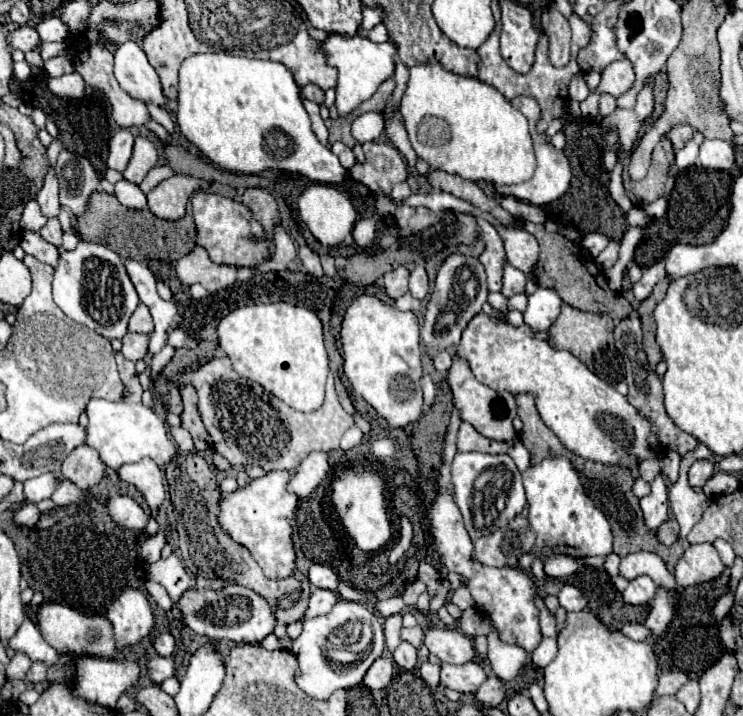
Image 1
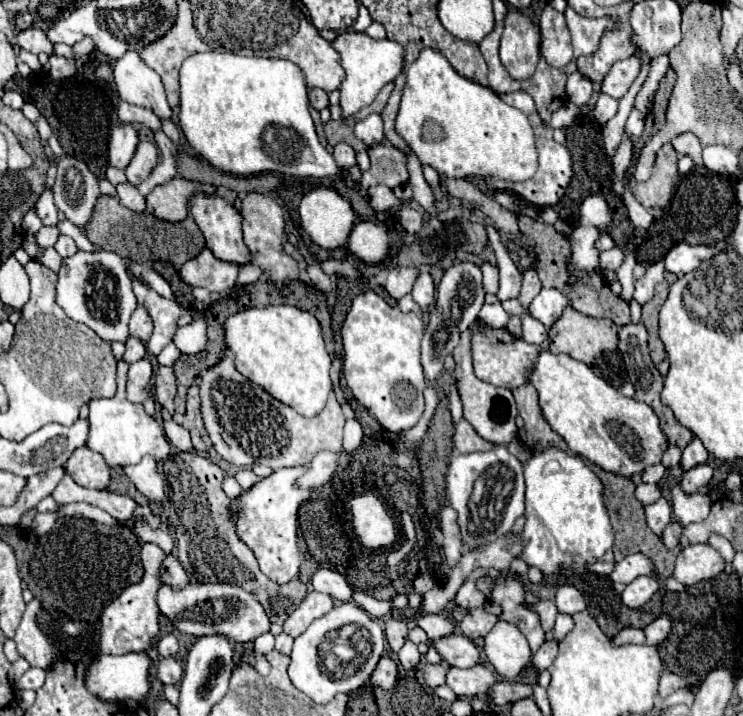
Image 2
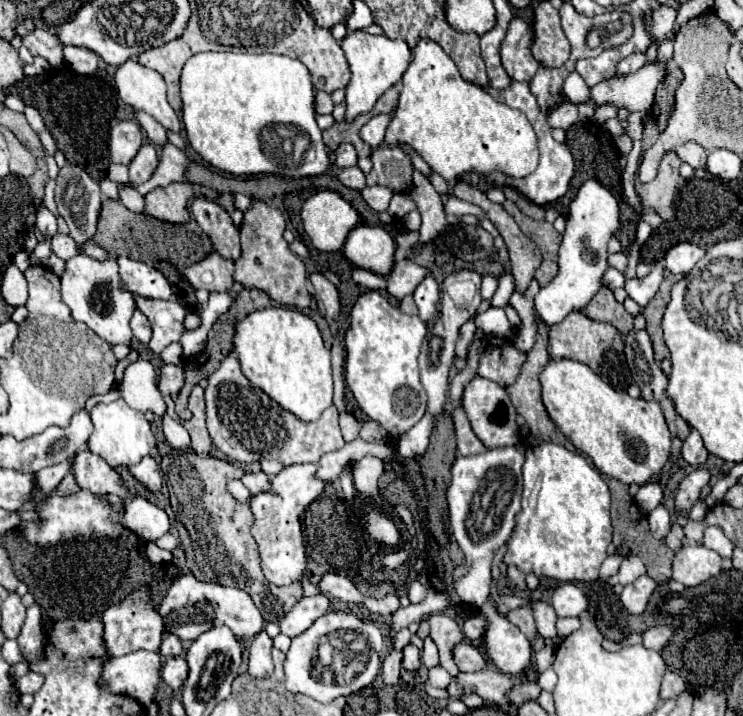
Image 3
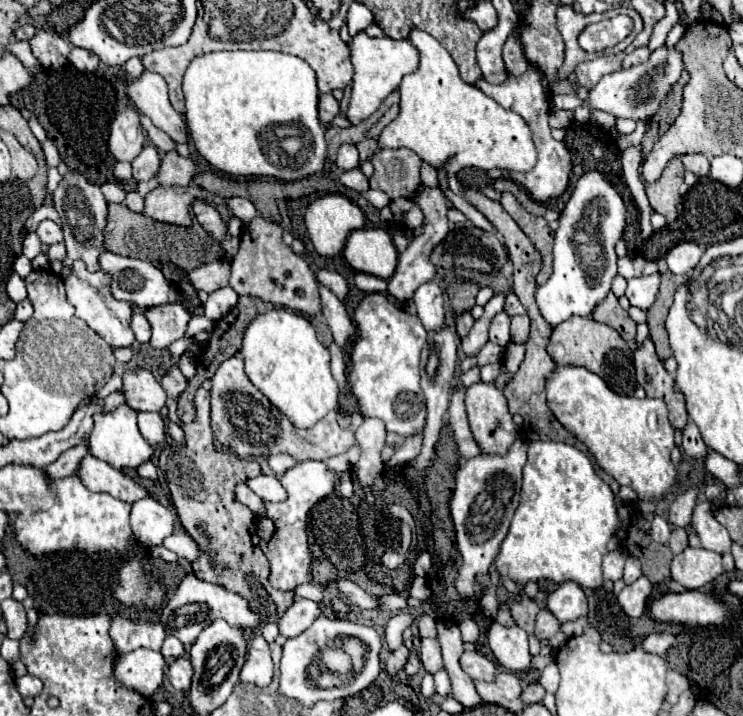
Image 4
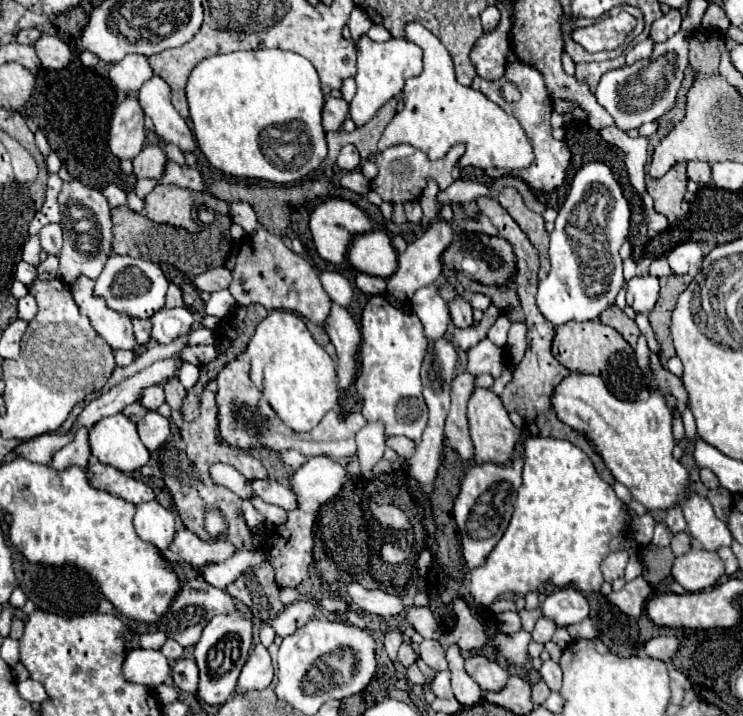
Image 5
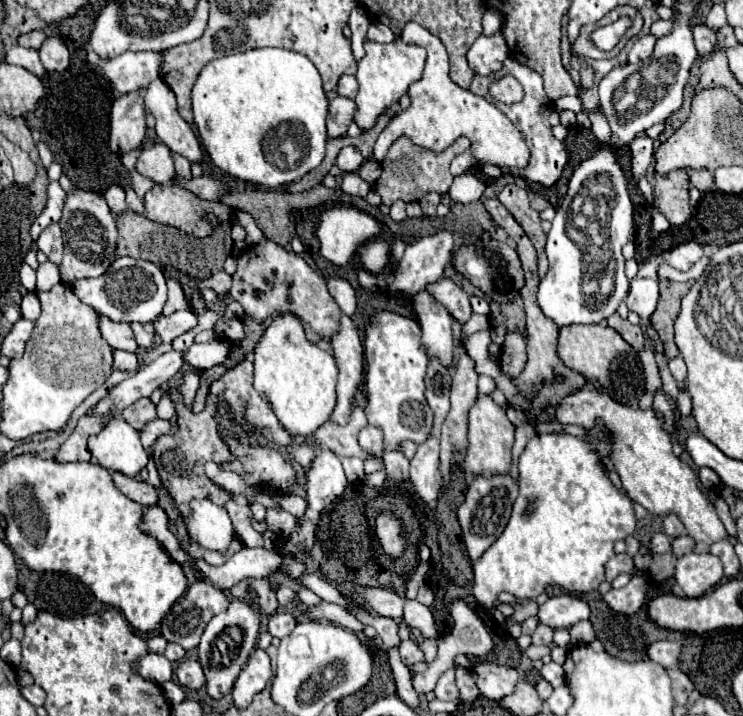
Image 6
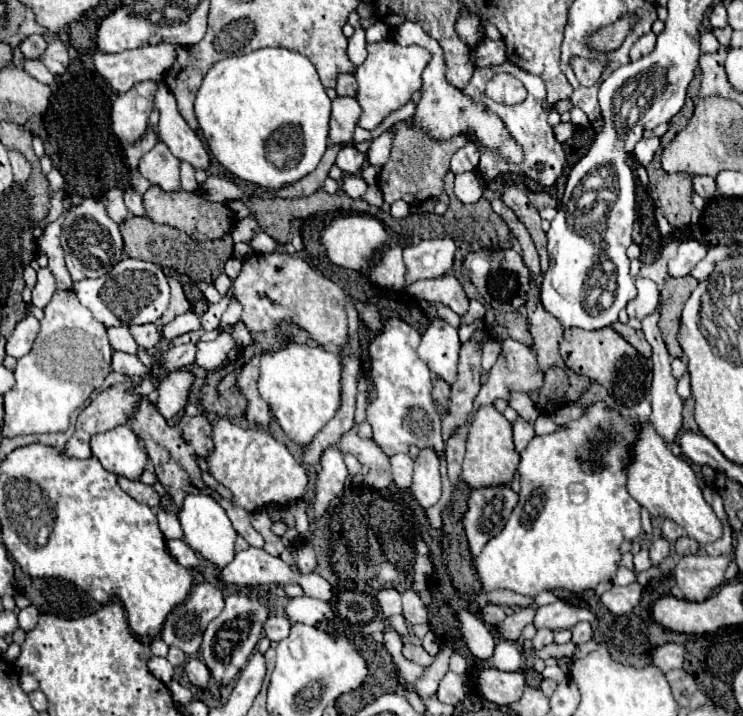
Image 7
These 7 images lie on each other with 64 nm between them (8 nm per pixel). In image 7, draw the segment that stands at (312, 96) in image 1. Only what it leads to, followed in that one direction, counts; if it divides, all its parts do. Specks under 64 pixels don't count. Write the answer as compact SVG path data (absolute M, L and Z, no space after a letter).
M344 96L332 102L332 120L330 120L330 144L354 144L354 128L360 118L360 104L356 98Z

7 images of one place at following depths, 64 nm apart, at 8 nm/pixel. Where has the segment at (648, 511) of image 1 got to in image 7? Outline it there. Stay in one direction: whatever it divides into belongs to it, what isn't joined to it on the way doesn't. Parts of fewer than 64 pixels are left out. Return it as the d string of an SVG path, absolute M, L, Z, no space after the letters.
M664 538L654 540L654 544L650 546L650 562L652 562L652 566L660 566L666 560L668 554L670 554L670 544Z

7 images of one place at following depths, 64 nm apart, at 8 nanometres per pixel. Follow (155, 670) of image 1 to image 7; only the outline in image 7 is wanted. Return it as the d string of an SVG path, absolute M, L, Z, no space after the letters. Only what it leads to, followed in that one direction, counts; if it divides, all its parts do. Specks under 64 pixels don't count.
M190 658L184 664L184 682L190 682L192 686L204 688L204 686L208 686L208 680L210 680L210 672L202 660Z

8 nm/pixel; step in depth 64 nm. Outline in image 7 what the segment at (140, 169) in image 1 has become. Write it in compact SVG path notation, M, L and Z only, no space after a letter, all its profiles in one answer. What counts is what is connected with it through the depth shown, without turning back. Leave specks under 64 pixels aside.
M158 142L140 158L140 174L164 192L180 190L180 160L172 156L164 142Z

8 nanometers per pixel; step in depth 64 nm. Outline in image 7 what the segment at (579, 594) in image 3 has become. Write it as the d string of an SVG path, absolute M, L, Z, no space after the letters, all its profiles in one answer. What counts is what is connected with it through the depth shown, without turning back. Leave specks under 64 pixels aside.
M558 600L554 604L542 606L536 610L534 626L536 628L548 628L548 630L564 630L576 626L580 620L590 620L590 610L572 606L564 600Z

